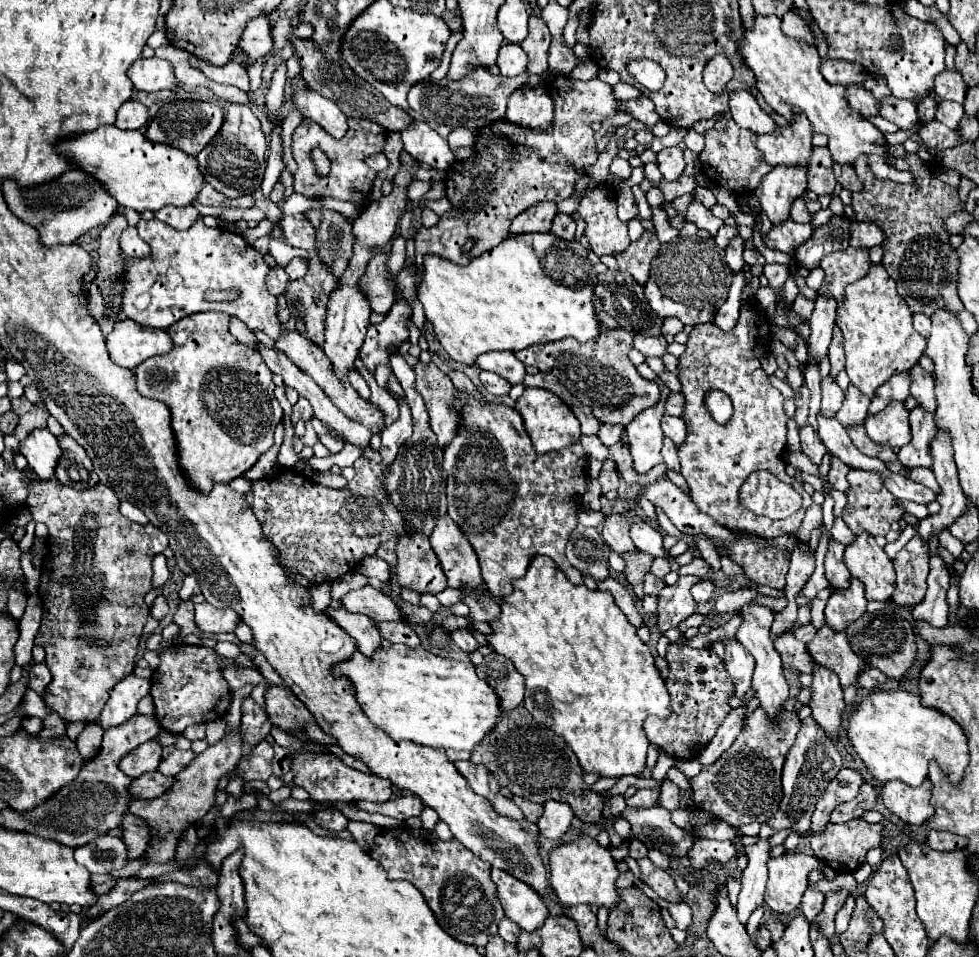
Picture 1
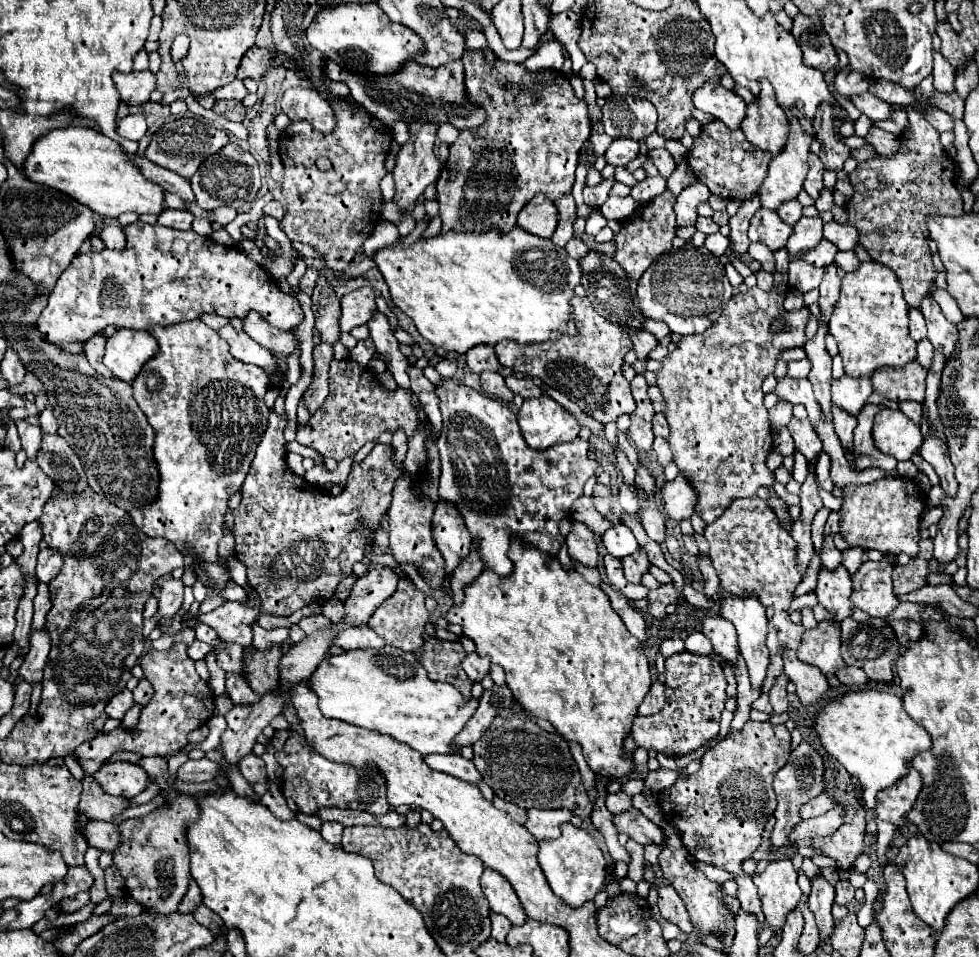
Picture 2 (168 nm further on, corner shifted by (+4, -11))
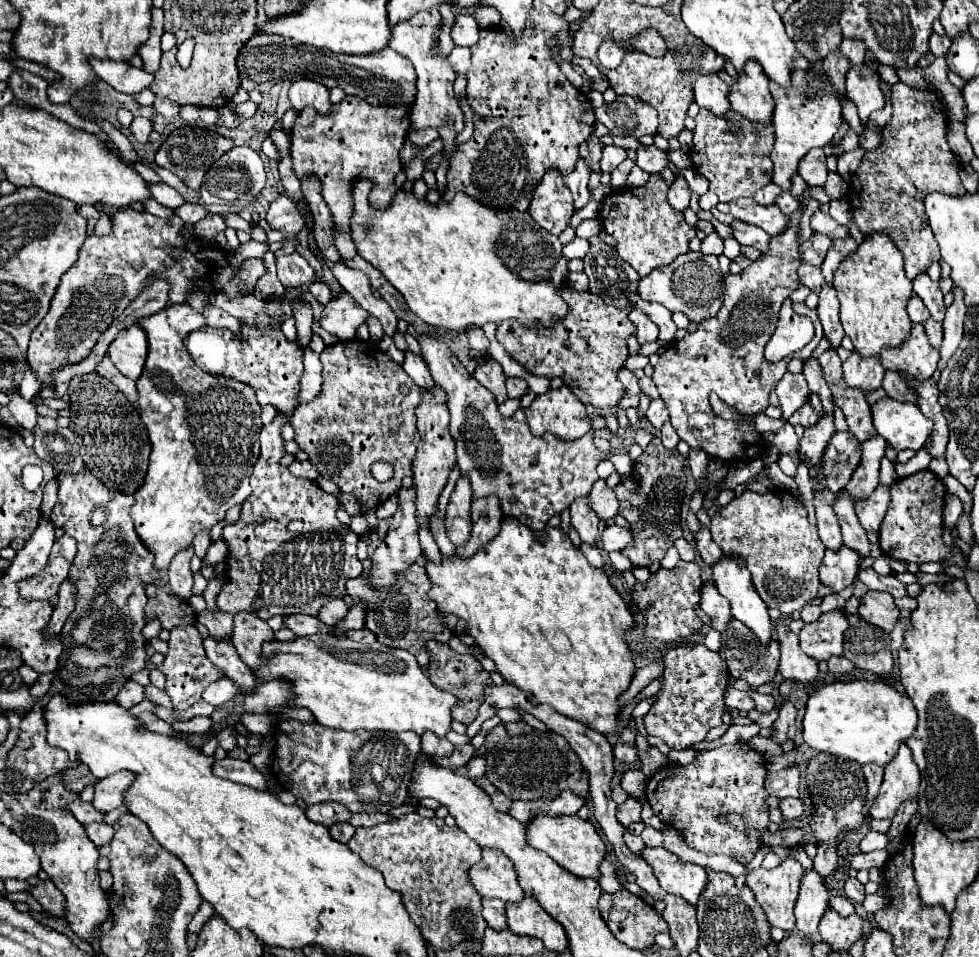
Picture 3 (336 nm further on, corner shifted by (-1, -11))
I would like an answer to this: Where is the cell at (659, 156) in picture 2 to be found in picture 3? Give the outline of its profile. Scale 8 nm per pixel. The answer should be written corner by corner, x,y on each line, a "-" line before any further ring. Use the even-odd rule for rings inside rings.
654,145
638,147
636,157
638,157
638,167
646,173
660,173
666,167
666,161
668,161
666,151
660,151

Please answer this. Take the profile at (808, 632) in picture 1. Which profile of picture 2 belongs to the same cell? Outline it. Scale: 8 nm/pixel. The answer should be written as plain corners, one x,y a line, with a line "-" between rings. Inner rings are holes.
757,495
749,499
735,499
717,521
705,527
703,535
709,541
709,557
713,561
713,567
717,569
717,577
721,579
721,587
737,597
753,595
761,603
775,607
775,615
769,621
767,635
771,665
767,671
767,681
763,685
763,691
769,693
771,683
781,673
785,649
797,651
805,633
805,627
795,625
787,615
791,593
801,581
801,573
795,567
797,543
793,541
791,533
779,525
779,519
773,509

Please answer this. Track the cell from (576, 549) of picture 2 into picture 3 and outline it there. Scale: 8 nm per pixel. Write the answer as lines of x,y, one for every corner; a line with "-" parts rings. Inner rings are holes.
580,497
578,501
572,501
570,505
570,523
572,527
576,527
576,531
580,533
580,539
586,543
596,543
596,535
598,535
598,517
596,513
590,509
590,499

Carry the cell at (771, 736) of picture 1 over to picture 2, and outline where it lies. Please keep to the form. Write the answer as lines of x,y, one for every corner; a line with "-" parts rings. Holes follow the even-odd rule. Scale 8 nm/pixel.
747,721
737,733
727,735
713,745
701,759
701,769
687,779
677,779
669,789
657,795
657,801
683,839
689,853
703,863
715,865
735,875
739,885
737,899
745,911
759,917
759,931
765,925
761,901
751,877
741,871
741,863
761,843
761,833
773,815
777,801
773,793
773,777
791,755
791,733
785,725
771,725
769,721

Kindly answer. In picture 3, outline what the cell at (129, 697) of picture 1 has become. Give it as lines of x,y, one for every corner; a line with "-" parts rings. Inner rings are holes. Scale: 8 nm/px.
132,679
126,681
126,685
120,689
120,693
116,695
116,701
124,707
124,709
132,709
134,705
138,705
144,699
144,687
134,683

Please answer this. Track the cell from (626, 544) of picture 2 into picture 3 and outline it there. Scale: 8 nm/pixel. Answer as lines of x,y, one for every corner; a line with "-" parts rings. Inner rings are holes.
608,525
602,533
602,543
606,551
622,551
624,547
628,547
632,543
632,535
628,529
618,527
618,525

